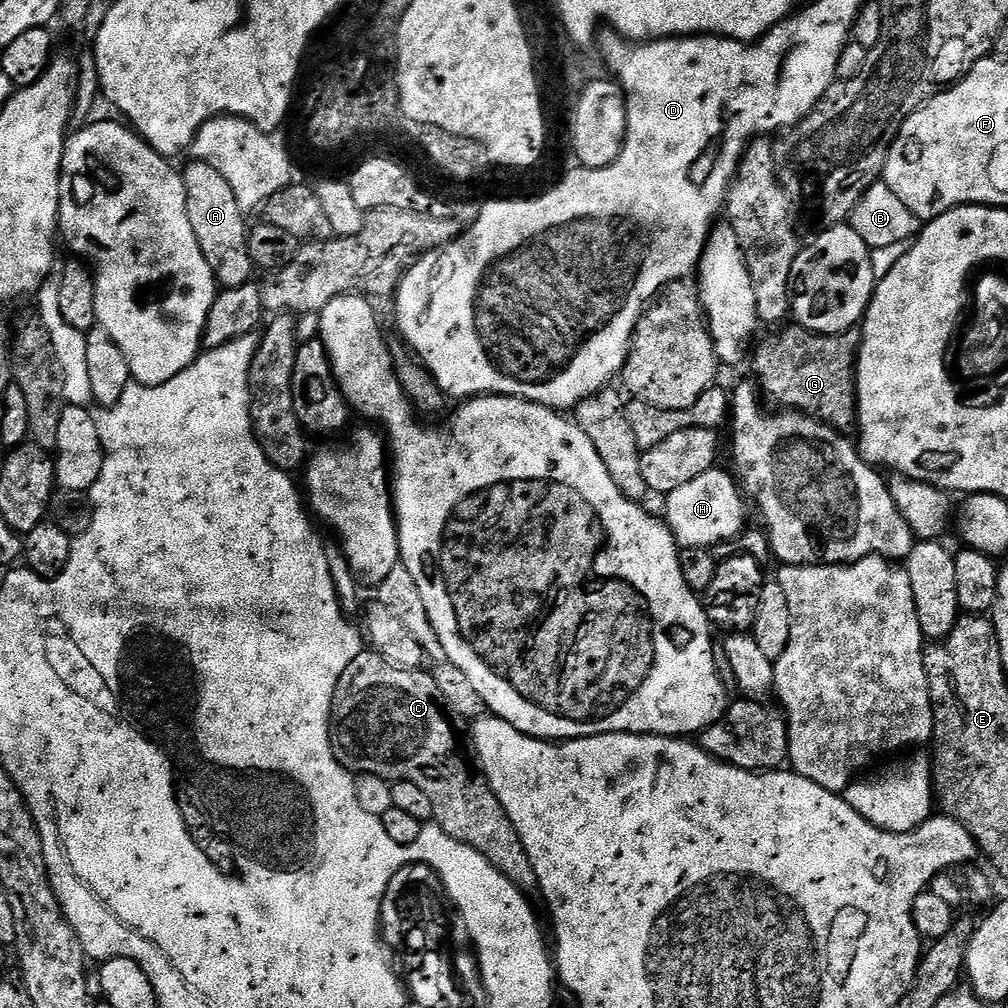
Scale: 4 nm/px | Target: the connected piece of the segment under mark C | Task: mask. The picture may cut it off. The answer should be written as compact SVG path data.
M362 650L350 666L346 666L346 674L338 682L332 699L332 713L328 723L330 742L334 750L334 758L349 772L374 774L383 780L395 782L405 780L414 782L423 790L434 806L432 820L456 844L465 844L475 848L478 854L487 858L495 871L502 873L510 883L521 890L537 887L534 866L530 866L530 858L522 846L522 838L518 838L518 830L514 830L514 822L502 810L502 802L488 785L488 780L480 771L470 747L469 721L456 716L454 710L446 703L442 690L438 690L438 682L434 682L431 671L414 668L400 668L392 664L375 650Z

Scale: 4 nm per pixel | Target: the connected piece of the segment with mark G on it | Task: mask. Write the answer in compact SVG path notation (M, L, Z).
M859 327L848 328L844 332L829 336L815 330L807 332L804 328L788 328L785 332L780 332L777 336L762 341L760 349L755 349L756 361L753 362L752 368L760 375L758 388L763 399L777 409L806 412L810 416L819 418L823 424L835 428L837 432L851 433L851 428L853 431L858 424L856 418L856 357L860 354L861 335Z

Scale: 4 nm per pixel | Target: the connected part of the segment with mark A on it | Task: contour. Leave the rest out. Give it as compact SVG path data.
M193 159L189 163L182 168L182 175L186 186L186 214L190 214L194 238L198 238L198 246L202 246L202 254L206 262L210 262L210 270L221 289L247 284L253 279L254 265L248 249L246 224L244 228L246 212L218 170L200 160Z

